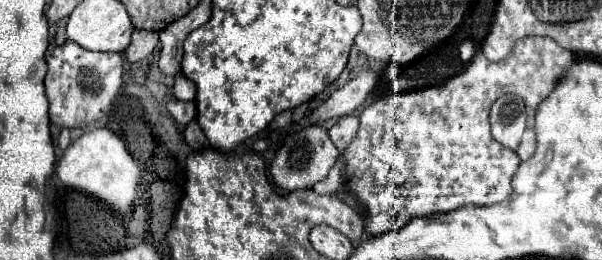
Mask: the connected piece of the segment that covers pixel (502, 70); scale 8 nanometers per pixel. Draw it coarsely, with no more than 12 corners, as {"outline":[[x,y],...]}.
{"outline":[[524,37],[360,113],[342,153],[366,235],[508,199],[506,91],[546,99],[576,57]]}

